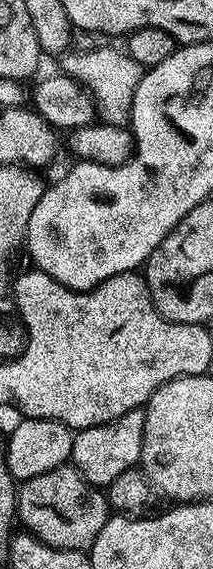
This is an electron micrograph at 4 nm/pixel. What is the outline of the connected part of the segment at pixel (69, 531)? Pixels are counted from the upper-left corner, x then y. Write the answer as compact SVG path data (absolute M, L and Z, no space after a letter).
M66 464L55 468L51 472L43 472L43 476L35 476L31 480L20 483L17 491L17 518L26 531L38 538L40 542L46 542L60 550L88 551L92 546L95 536L99 536L103 524L111 517L109 500L104 489L92 486L72 464Z

